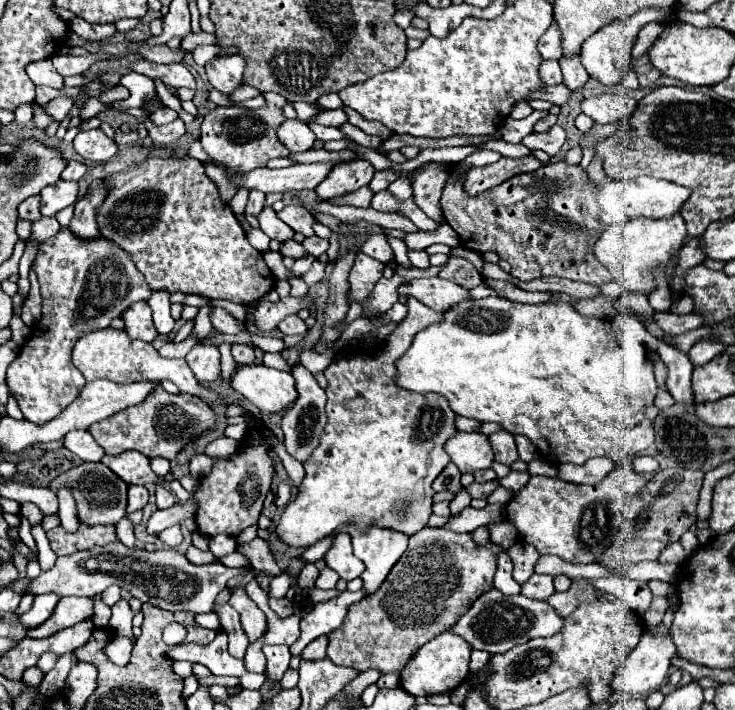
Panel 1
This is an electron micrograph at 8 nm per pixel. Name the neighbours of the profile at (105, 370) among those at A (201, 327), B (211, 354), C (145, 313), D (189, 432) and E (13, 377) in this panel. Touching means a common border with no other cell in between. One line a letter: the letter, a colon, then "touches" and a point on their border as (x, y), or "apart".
A: apart
B: touches (192, 372)
C: touches (135, 339)
D: touches (196, 395)
E: touches (73, 348)

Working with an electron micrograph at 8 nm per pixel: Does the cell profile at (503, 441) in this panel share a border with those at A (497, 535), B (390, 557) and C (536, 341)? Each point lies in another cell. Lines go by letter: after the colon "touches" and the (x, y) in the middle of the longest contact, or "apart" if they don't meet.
A: apart
B: apart
C: touches (507, 431)

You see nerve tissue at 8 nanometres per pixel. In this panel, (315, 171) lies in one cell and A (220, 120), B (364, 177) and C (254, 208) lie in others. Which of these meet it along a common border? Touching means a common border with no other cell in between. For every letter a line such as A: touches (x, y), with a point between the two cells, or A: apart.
A: touches (249, 171)
B: touches (326, 177)
C: touches (258, 190)

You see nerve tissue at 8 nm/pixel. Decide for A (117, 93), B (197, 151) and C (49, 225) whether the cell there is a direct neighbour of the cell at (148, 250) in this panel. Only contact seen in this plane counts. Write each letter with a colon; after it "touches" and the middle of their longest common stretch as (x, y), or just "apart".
A: apart
B: touches (195, 158)
C: apart

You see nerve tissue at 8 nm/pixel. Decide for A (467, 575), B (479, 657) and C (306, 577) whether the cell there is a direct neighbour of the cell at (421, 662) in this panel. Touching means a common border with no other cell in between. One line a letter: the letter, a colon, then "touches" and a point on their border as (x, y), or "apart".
A: touches (422, 647)
B: touches (468, 661)
C: apart

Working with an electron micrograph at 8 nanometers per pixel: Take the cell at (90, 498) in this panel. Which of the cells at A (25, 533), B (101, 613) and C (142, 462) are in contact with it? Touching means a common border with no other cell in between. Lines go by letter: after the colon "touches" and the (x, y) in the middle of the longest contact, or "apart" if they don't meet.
A: apart
B: apart
C: touches (114, 473)

